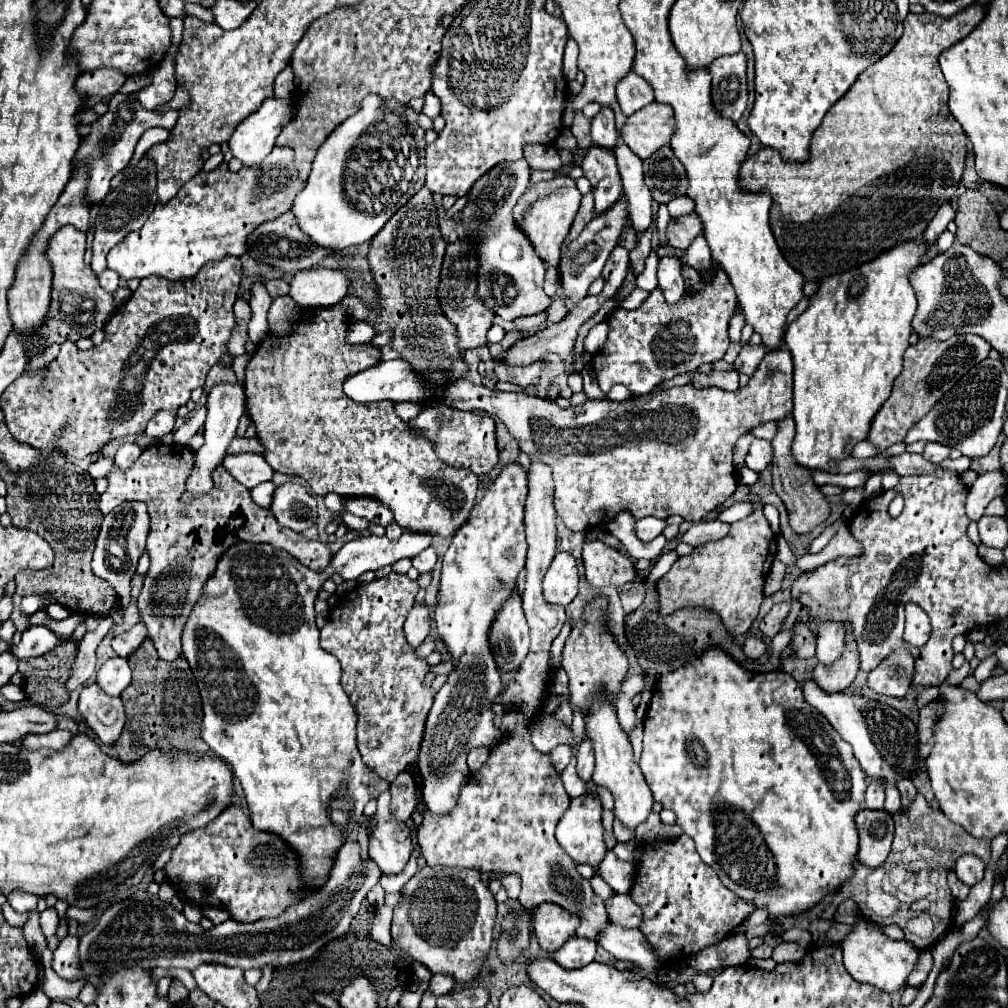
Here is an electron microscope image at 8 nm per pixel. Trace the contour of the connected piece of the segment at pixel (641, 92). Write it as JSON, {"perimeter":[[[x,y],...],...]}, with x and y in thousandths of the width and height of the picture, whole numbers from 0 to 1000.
{"perimeter":[[[623,71],[611,85],[611,99],[617,113],[623,117],[649,99],[647,85],[643,85],[643,81],[639,81],[639,77],[635,77],[633,73]]]}

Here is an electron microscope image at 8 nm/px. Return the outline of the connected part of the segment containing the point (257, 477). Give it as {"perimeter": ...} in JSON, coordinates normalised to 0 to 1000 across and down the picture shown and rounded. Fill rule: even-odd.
{"perimeter":[[[228,450],[222,454],[222,464],[228,472],[232,472],[238,480],[252,484],[258,478],[266,478],[272,470],[268,460],[258,450]]]}

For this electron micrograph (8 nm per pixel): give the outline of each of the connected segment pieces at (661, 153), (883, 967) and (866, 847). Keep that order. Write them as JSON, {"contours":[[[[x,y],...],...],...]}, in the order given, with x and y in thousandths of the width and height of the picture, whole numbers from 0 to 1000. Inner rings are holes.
{"contours":[[[[665,145],[655,147],[639,159],[639,179],[653,202],[663,202],[667,196],[681,194],[683,188],[681,169]]],[[[853,913],[849,917],[849,921],[835,933],[835,944],[837,944],[837,958],[847,972],[865,976],[881,986],[893,984],[901,978],[901,968],[909,960],[913,948],[913,942],[905,935],[901,933],[889,935],[879,931],[873,925],[873,921],[863,913]]],[[[853,804],[849,810],[853,841],[851,853],[859,859],[871,861],[879,855],[887,831],[887,813],[879,804]]]]}

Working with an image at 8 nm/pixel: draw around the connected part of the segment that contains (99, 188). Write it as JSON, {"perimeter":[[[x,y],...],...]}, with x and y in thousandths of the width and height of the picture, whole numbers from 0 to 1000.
{"perimeter":[[[117,91],[109,97],[107,101],[107,111],[101,113],[91,125],[89,125],[89,133],[79,137],[79,147],[75,149],[73,155],[73,171],[77,171],[83,163],[87,165],[87,185],[85,185],[85,202],[93,204],[97,200],[101,200],[105,196],[105,192],[109,190],[109,179],[115,171],[119,171],[133,153],[133,147],[139,139],[139,135],[143,133],[145,127],[151,125],[163,125],[163,127],[171,127],[175,123],[177,111],[169,109],[163,115],[157,115],[153,111],[143,109],[133,97]]]}

